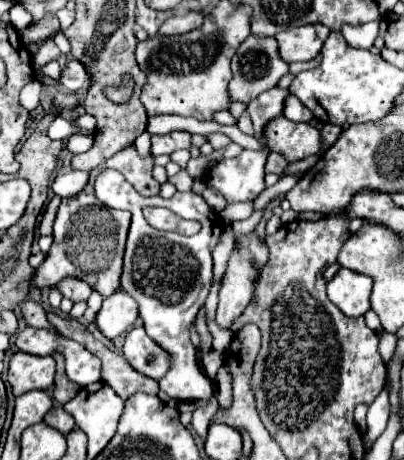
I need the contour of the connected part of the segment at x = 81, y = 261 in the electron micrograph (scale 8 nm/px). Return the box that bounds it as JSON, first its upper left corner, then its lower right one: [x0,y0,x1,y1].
[30,174,130,298]

